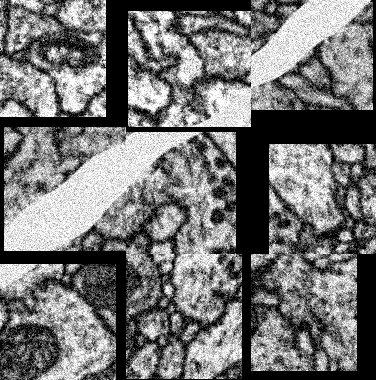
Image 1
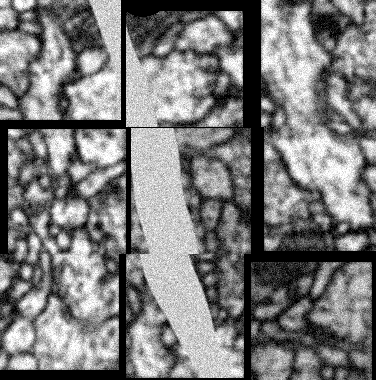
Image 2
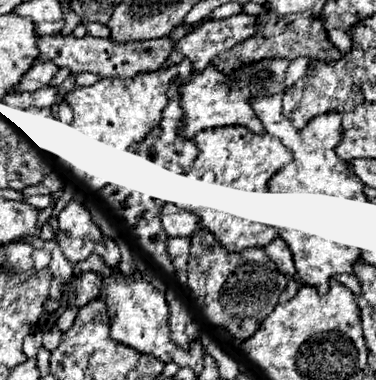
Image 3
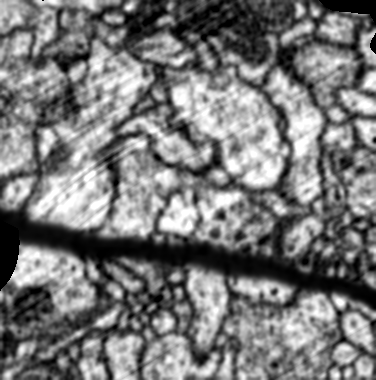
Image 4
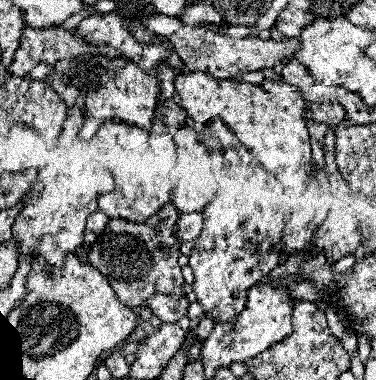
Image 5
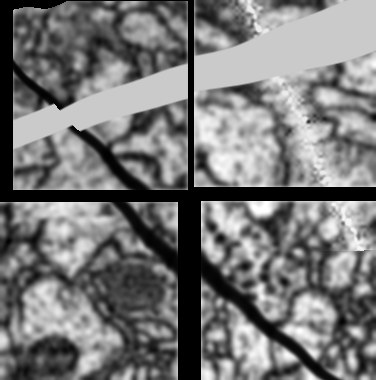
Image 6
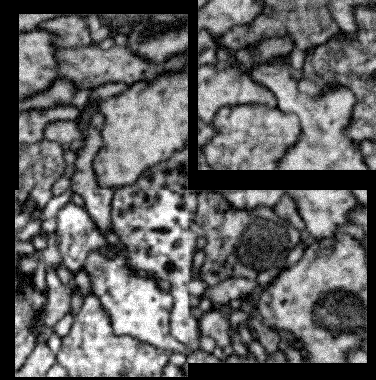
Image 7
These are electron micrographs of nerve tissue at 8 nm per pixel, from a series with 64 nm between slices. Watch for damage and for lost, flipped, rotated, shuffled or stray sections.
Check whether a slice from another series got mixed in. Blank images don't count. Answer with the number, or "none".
none

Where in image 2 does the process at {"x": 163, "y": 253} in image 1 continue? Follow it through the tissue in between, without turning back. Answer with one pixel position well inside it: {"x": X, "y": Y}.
{"x": 210, "y": 209}

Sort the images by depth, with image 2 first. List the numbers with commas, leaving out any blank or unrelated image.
2, 4, 6, 7, 3, 5, 1

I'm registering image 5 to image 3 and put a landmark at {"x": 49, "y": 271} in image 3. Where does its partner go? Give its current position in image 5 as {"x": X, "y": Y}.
{"x": 360, "y": 276}

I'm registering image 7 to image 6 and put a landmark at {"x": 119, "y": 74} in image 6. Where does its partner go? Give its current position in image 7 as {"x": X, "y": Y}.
{"x": 252, "y": 51}

